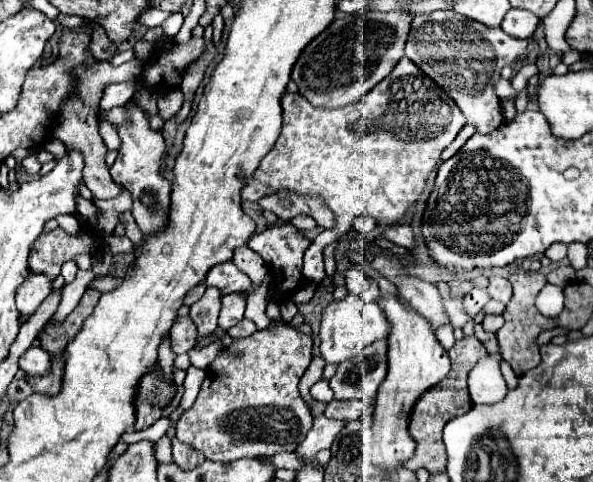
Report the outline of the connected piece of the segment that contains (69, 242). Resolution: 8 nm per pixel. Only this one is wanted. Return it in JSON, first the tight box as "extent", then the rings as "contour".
{"extent":[29,228,101,280],"contour":[[[55,228],[39,234],[39,238],[33,242],[33,248],[29,250],[29,268],[41,270],[41,274],[55,280],[65,260],[73,260],[79,252],[95,254],[101,250],[101,238],[91,230],[83,228],[81,236],[69,236],[61,228]]]}

